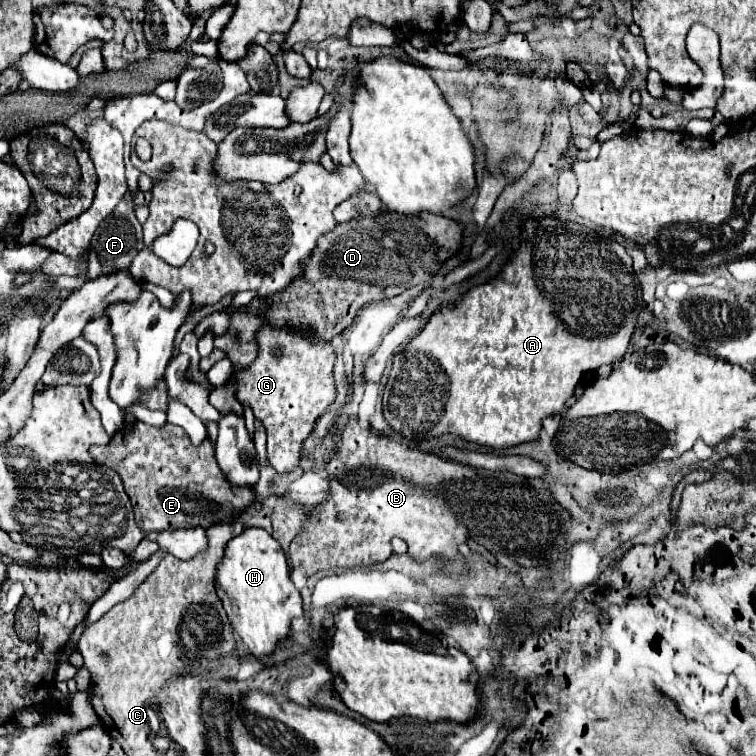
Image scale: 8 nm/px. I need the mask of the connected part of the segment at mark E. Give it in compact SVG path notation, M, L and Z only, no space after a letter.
M142 422L136 424L124 424L106 446L92 446L90 450L92 460L96 464L104 464L112 470L116 470L122 478L124 490L130 496L136 524L142 532L162 532L162 530L176 530L176 528L188 528L188 526L202 526L208 528L216 522L224 522L228 518L234 518L242 514L254 500L254 492L250 486L232 486L218 468L216 456L214 456L214 444L210 438L206 438L200 446L192 446L188 434L180 430L178 426L172 426L166 422L162 428L154 428Z

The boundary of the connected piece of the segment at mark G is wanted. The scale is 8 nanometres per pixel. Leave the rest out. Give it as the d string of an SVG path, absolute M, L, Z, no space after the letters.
M264 326L258 336L260 352L248 370L238 374L238 400L248 402L254 416L264 422L268 434L268 460L280 472L298 466L300 446L314 430L314 422L334 402L336 388L332 378L334 348L330 342L312 342L290 328L276 330Z

